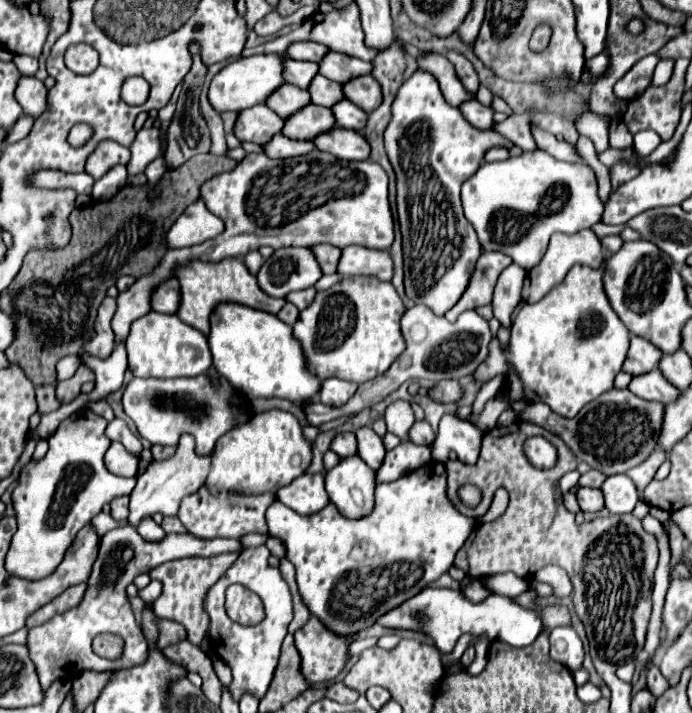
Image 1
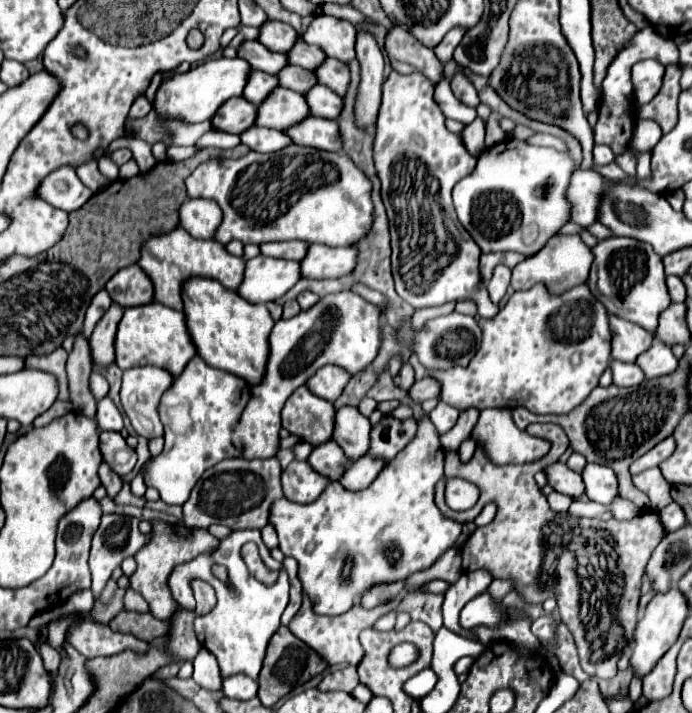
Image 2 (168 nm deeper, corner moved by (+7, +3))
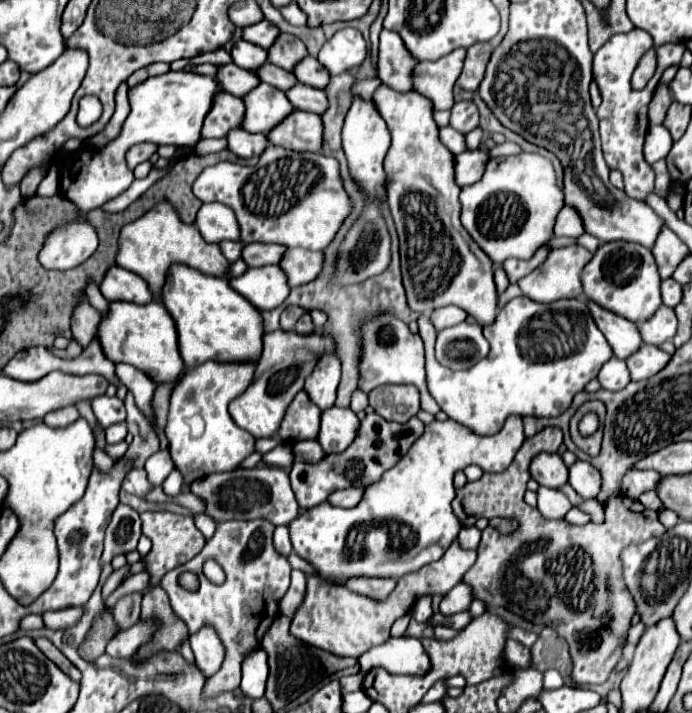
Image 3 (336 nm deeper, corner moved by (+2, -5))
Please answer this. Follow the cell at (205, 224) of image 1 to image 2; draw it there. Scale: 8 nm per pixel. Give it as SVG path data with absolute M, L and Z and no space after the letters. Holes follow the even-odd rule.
M185 200L179 208L179 228L187 230L193 238L209 240L221 224L221 208L213 200Z

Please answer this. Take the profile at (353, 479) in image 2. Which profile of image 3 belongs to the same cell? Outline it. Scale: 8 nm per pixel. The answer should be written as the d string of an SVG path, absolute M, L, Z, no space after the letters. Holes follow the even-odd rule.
M346 488L346 490L336 490L334 494L330 494L328 502L332 506L340 506L340 508L350 508L350 506L356 506L356 502L362 498L364 490L358 490L358 488Z

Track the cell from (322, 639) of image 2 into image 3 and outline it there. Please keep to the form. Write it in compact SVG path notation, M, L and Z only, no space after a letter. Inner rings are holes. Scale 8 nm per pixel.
M454 540L438 562L426 564L420 570L398 578L396 588L390 592L386 600L374 600L362 594L354 594L346 586L328 582L324 578L318 578L316 574L308 576L306 596L302 600L302 606L296 610L292 618L290 632L298 640L310 646L322 648L326 652L332 652L338 656L360 656L372 646L386 642L390 638L392 622L408 614L420 596L426 596L426 594L444 596L448 590L460 584L462 572L466 572L470 564L474 564L474 558L476 558L476 550L466 550L458 544L458 540Z

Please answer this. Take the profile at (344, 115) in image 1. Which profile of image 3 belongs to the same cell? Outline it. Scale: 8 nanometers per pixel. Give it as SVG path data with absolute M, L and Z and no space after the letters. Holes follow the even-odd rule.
M296 84L286 90L286 98L296 110L310 110L314 114L322 114L322 110L326 110L326 96L322 90L306 84Z

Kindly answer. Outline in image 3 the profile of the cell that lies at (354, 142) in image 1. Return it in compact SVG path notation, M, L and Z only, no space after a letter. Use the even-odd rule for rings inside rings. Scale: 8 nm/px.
M294 110L266 134L270 144L296 150L318 152L322 148L322 120L318 114Z

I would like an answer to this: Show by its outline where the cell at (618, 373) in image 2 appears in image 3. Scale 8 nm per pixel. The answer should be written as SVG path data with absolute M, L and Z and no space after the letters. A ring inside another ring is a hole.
M610 358L598 372L598 382L606 390L622 390L630 382L630 374L626 370L624 360Z

